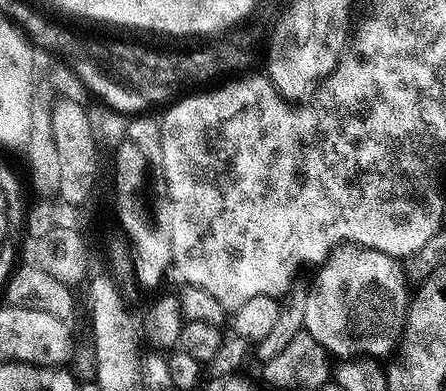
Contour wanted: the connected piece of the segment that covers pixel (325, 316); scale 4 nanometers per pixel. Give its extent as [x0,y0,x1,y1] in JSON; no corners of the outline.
[303,244,408,359]

